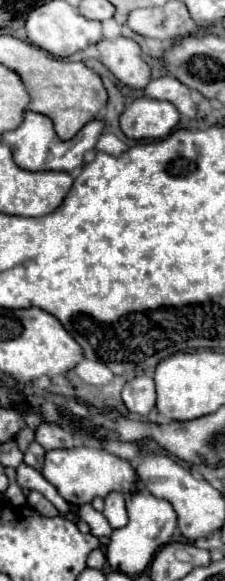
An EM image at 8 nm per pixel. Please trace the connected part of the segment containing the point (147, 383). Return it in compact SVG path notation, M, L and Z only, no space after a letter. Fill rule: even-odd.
M149 375L133 377L123 387L123 403L135 415L149 415L155 407L155 383Z

